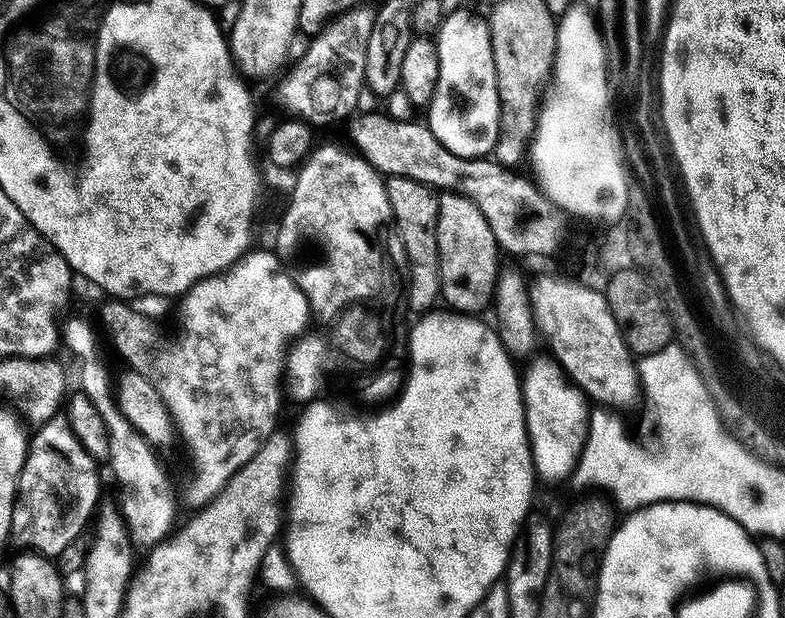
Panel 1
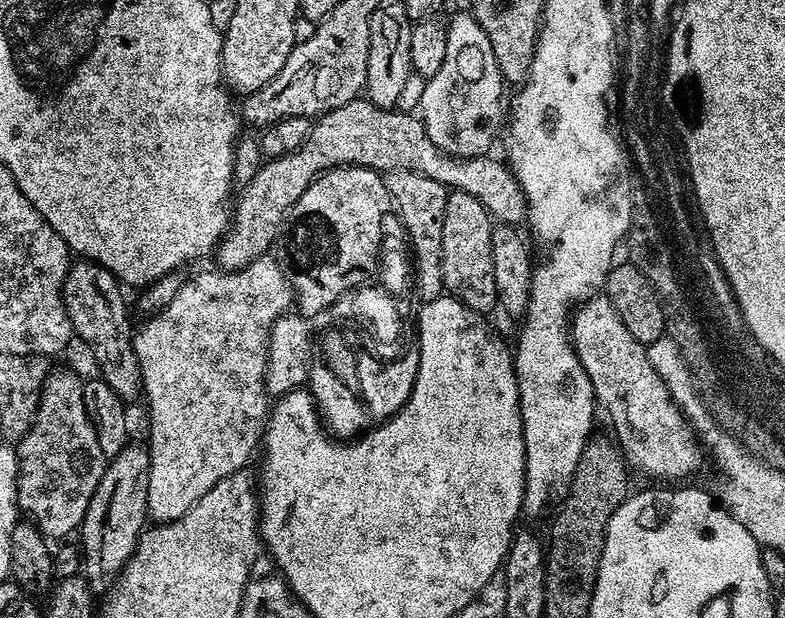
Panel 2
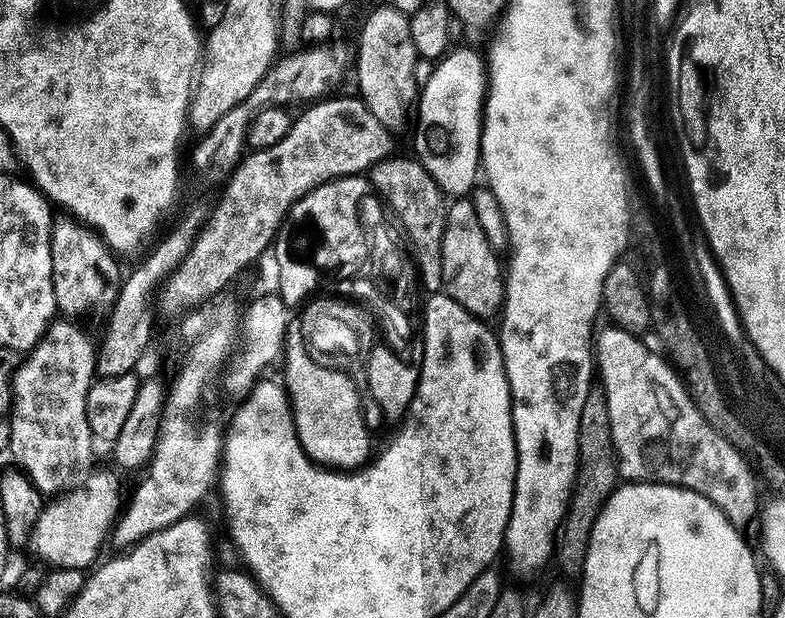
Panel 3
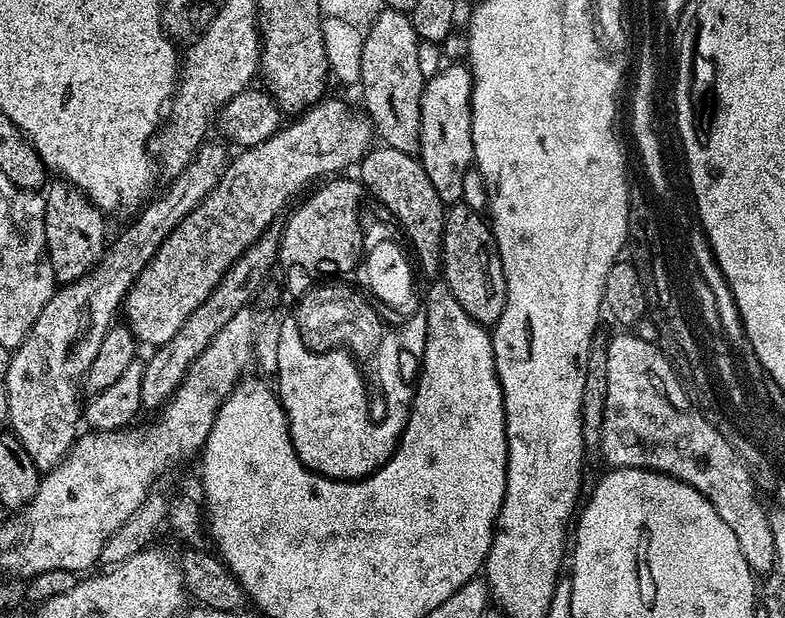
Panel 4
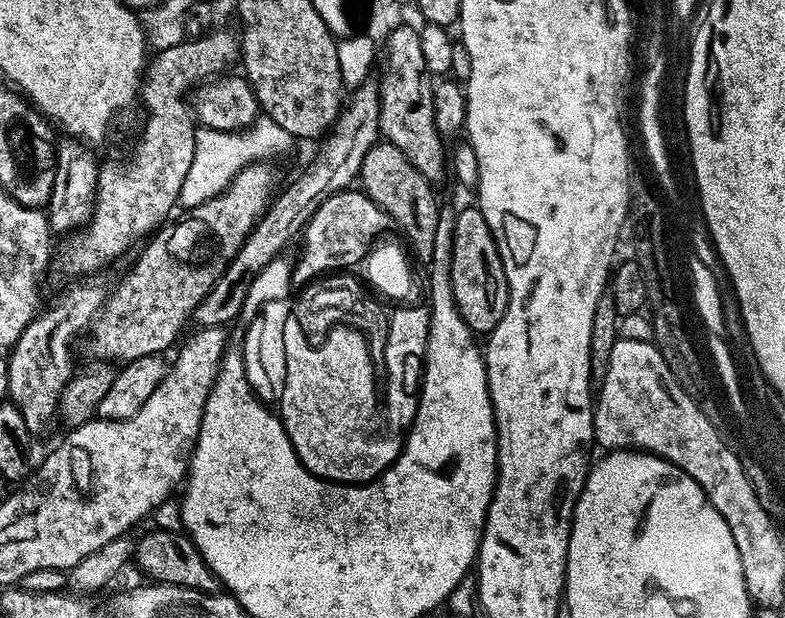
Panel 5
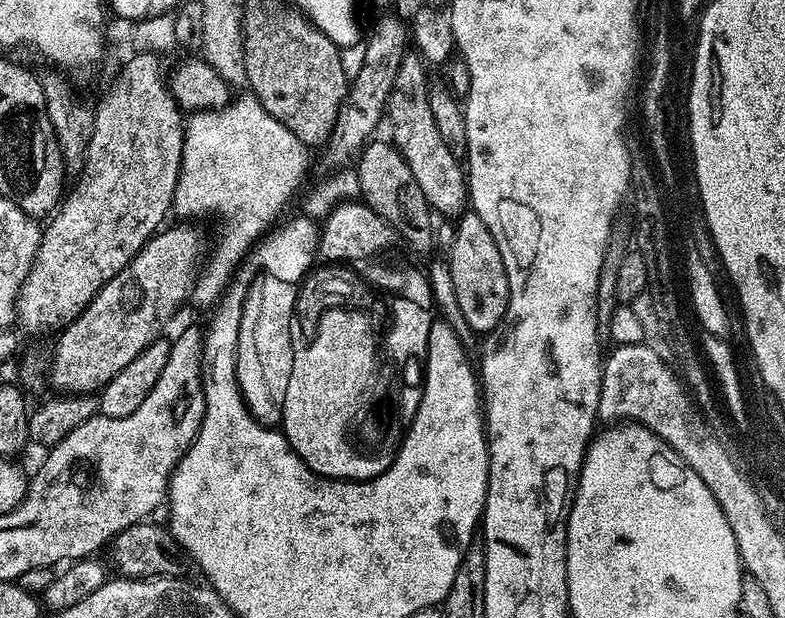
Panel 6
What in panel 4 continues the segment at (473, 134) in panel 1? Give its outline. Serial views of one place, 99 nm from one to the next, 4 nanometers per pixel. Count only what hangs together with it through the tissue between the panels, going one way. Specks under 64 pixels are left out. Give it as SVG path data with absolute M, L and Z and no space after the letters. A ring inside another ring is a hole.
M452 62L441 67L438 74L427 77L422 106L420 107L420 165L430 174L430 182L434 182L434 190L438 190L438 198L442 198L445 206L459 204L462 201L462 178L473 167L472 154L472 73L463 63Z

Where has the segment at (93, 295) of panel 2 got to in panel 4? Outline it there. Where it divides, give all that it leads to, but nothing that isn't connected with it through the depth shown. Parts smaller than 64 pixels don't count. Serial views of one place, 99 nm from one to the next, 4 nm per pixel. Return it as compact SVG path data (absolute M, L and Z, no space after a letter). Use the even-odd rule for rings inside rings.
M64 182L56 183L60 184L49 183L43 193L44 225L52 273L56 275L57 285L63 286L82 279L99 264L106 251L106 239L104 240L106 216L83 192Z

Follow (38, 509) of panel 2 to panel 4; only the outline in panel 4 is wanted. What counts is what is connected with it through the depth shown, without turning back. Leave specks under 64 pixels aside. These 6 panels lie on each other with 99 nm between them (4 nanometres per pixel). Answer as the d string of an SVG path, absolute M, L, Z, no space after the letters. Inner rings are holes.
M169 183L161 196L157 200L149 199L139 213L141 216L113 244L111 241L107 245L99 264L91 272L72 284L57 287L50 302L46 302L42 314L38 314L34 326L28 331L27 338L11 353L6 374L7 423L11 425L11 432L20 439L22 446L26 446L26 454L30 454L41 473L59 466L64 460L64 455L72 449L78 439L76 423L79 425L82 420L80 396L82 397L84 375L86 370L90 370L90 362L94 362L94 354L98 354L98 346L102 346L102 338L108 333L109 328L113 327L115 320L112 319L121 311L124 297L132 289L132 283L152 260L165 238L199 205L198 202L192 202L186 192L174 196L174 186Z

